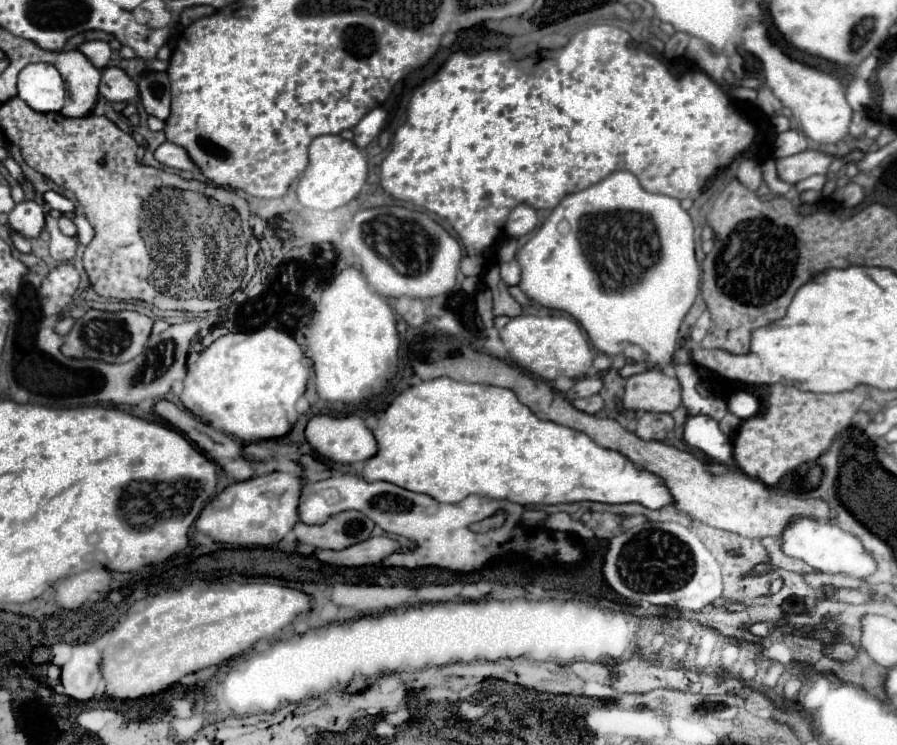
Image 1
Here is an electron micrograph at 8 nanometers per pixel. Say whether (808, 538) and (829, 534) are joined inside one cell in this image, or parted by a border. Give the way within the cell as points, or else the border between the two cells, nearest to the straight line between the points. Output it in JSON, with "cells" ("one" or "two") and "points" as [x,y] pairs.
{"cells":"one","points":[[818,539]]}

